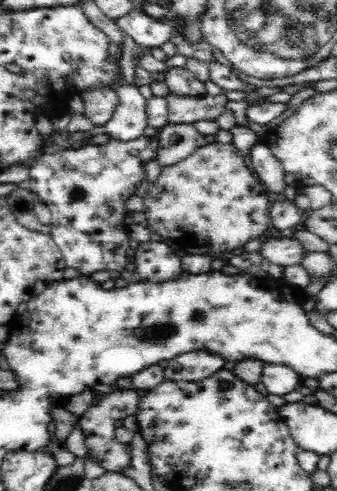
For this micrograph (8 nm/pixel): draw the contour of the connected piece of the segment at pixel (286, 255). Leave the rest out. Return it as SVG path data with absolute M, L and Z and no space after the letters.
M266 237L259 250L271 263L286 267L287 265L301 265L305 259L305 248L295 238L279 238L278 240Z

